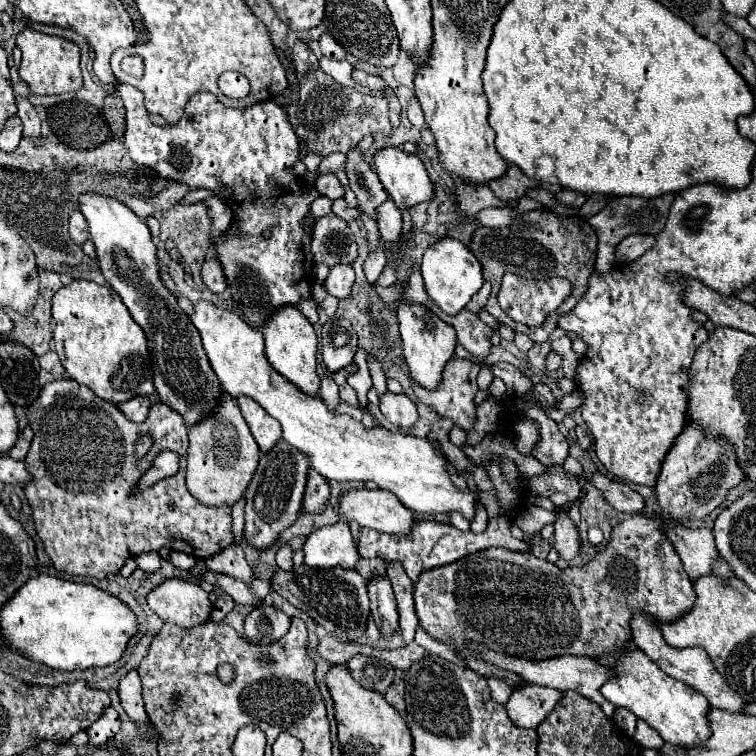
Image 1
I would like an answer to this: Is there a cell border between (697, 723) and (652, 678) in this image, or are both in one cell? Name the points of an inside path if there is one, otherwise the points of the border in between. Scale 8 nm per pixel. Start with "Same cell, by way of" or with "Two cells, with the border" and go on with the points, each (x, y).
Same cell, by way of (697, 717), (675, 701)

